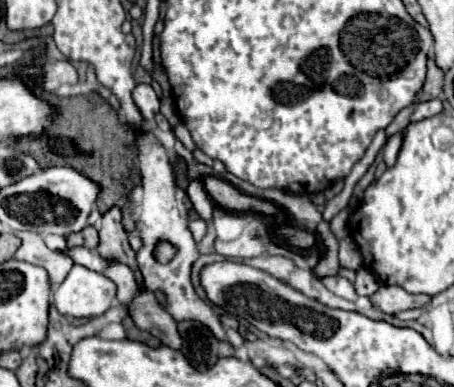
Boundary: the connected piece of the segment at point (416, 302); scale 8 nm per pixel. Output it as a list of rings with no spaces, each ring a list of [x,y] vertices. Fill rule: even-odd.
[[[380,286],[378,292],[372,296],[372,302],[386,314],[396,314],[408,308],[422,308],[426,306],[430,296],[426,294],[410,294],[400,286]]]

